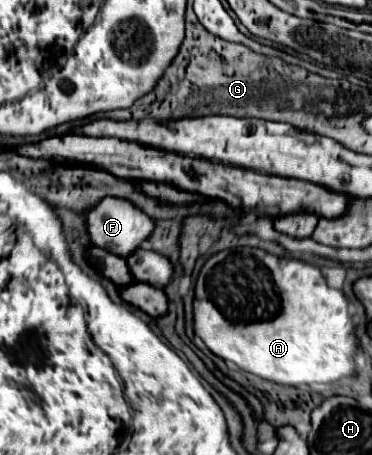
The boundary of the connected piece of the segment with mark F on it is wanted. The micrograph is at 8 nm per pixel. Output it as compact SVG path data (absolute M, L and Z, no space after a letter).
M103 199L103 203L99 203L99 207L95 207L95 211L91 211L91 215L85 215L85 219L87 219L87 227L89 227L93 245L97 245L117 257L123 257L123 259L133 255L151 237L151 233L155 229L153 219L149 219L137 207L131 207L131 203L123 203L123 199Z

